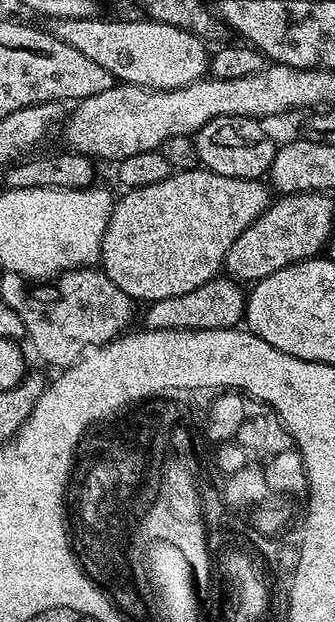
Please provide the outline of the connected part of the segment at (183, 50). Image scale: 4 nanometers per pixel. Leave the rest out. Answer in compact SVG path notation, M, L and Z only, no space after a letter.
M99 16L54 18L46 29L64 44L70 44L70 48L78 48L78 52L94 60L94 64L102 64L120 84L144 86L147 90L173 90L201 81L209 73L210 50L204 47L205 39L174 24L140 18L132 18L129 22Z

